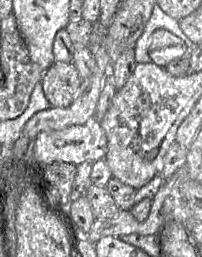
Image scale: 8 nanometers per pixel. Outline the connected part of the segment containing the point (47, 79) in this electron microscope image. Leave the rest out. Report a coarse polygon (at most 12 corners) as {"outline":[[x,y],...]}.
{"outline":[[54,62],[41,83],[52,107],[67,108],[82,79],[72,63]]}

